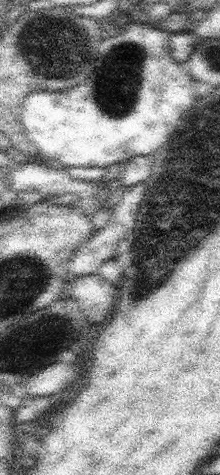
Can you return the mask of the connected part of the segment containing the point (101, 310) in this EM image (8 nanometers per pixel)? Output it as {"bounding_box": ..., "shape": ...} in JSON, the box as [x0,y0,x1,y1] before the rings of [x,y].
{"bounding_box":[71,272,118,328],"shape":[[[100,272],[73,278],[71,293],[90,324],[96,328],[103,326],[116,309],[118,290]]]}

